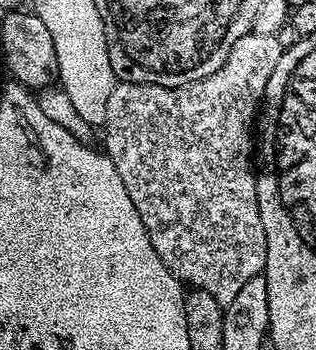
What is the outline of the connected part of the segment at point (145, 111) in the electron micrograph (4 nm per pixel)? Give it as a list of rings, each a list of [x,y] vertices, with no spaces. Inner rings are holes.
[[[248,32],[242,36],[229,50],[229,58],[225,58],[225,66],[217,70],[217,74],[209,74],[209,78],[201,78],[197,82],[189,82],[185,86],[166,88],[156,84],[124,84],[116,83],[115,89],[109,94],[109,102],[105,106],[105,118],[101,125],[103,131],[102,147],[107,157],[117,166],[117,174],[121,174],[121,182],[125,182],[125,190],[129,190],[129,198],[133,198],[133,206],[137,206],[137,214],[141,214],[143,230],[149,234],[151,248],[157,250],[159,263],[164,264],[175,279],[191,288],[200,288],[205,294],[217,298],[217,302],[226,306],[233,302],[233,297],[241,291],[241,286],[249,282],[249,278],[257,278],[267,266],[267,239],[265,226],[261,222],[261,210],[257,198],[257,168],[251,165],[253,160],[253,136],[251,140],[251,127],[256,127],[257,113],[267,95],[267,83],[277,70],[277,62],[281,62],[284,50],[278,42],[277,36]]]

